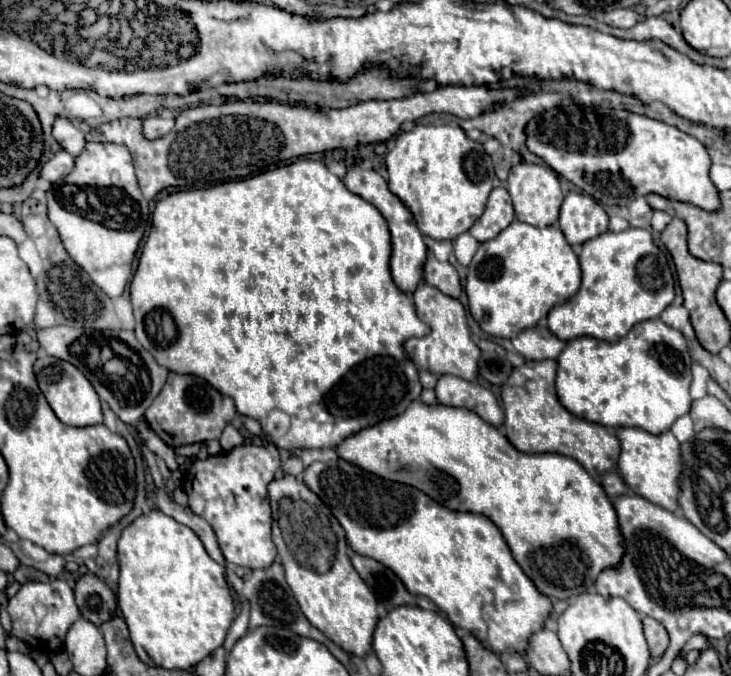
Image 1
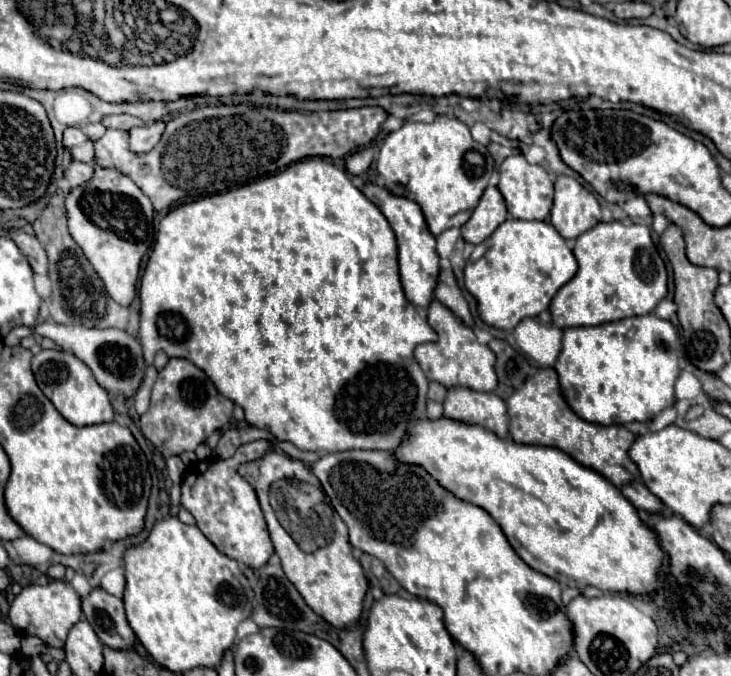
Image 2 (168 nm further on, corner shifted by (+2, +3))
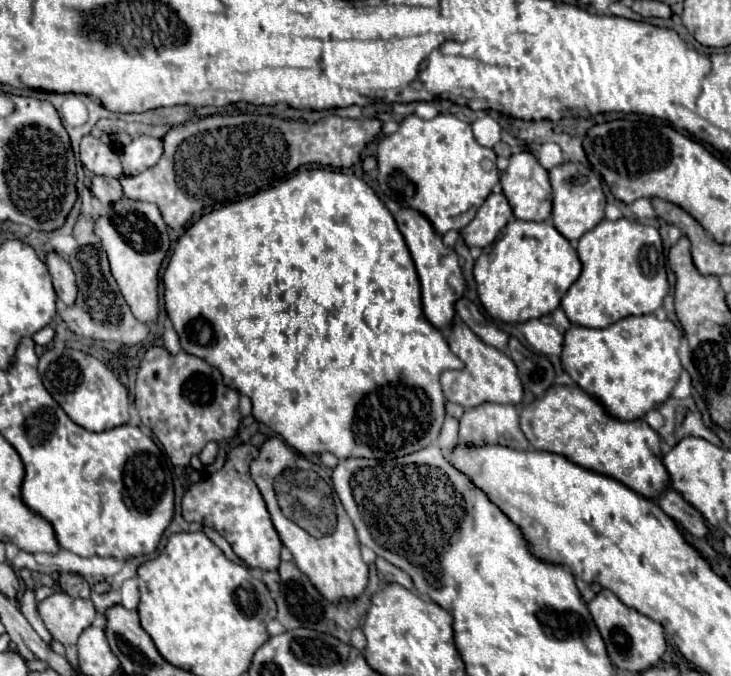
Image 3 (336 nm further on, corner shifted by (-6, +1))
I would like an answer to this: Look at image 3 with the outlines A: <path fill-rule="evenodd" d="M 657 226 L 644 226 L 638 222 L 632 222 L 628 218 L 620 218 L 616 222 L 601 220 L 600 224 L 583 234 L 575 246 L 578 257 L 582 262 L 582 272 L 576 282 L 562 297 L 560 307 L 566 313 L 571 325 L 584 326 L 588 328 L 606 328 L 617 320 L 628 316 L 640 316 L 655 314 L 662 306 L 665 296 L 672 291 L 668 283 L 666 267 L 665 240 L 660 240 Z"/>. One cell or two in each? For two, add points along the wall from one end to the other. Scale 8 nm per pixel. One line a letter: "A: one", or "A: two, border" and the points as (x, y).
A: one

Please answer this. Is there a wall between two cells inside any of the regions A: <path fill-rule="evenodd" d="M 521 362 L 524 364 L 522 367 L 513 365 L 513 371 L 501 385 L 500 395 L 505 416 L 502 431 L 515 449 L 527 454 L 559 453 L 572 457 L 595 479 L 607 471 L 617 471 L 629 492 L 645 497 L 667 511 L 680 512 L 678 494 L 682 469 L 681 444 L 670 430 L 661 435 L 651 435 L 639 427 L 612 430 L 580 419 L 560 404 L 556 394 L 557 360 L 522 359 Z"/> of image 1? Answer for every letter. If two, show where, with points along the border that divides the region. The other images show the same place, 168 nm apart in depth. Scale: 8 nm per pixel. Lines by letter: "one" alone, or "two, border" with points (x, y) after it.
A: two, border (613, 429), (619, 442), (619, 453), (616, 459), (617, 470)

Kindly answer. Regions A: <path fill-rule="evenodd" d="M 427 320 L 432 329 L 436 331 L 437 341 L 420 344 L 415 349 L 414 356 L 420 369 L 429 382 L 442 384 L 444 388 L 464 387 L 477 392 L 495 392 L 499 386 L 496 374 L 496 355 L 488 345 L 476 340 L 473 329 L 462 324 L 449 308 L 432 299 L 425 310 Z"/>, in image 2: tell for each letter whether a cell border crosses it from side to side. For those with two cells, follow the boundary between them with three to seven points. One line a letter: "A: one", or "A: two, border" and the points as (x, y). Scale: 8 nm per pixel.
A: one

